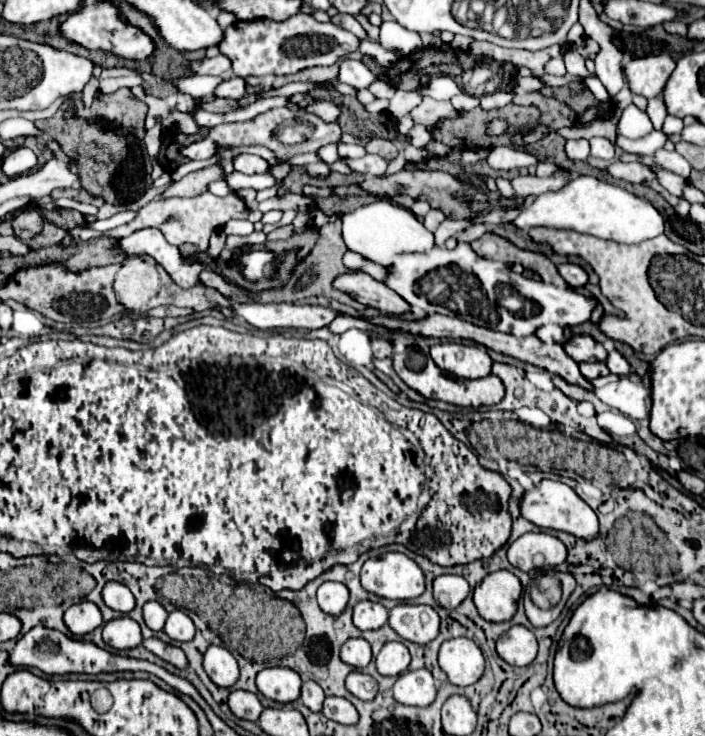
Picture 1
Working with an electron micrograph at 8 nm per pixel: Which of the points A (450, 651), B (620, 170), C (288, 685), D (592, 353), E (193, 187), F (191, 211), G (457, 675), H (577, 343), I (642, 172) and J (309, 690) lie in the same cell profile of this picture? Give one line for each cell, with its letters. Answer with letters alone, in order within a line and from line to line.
A G
B I
C
D H
E
F
J

